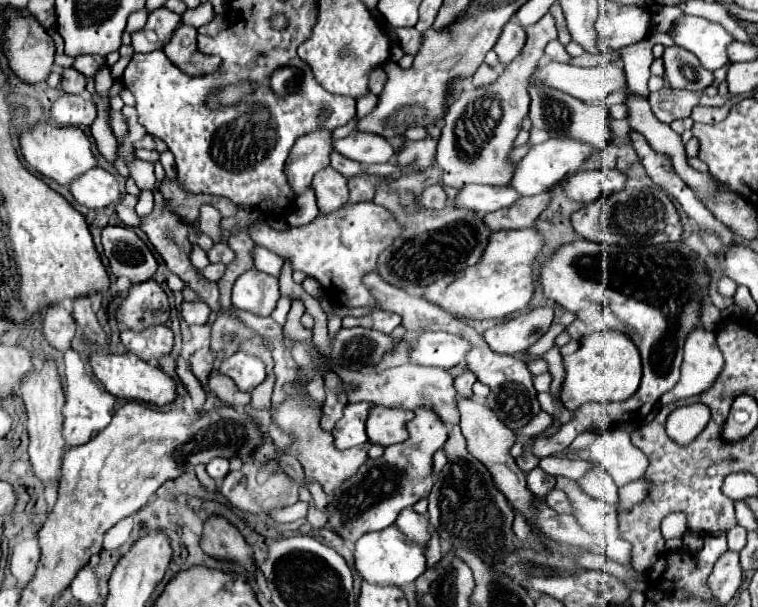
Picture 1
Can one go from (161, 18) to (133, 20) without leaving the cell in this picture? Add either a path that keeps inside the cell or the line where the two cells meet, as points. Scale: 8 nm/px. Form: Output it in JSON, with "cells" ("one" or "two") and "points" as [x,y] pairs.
{"cells":"two","points":[[131,34],[141,31],[146,26],[149,14]]}

